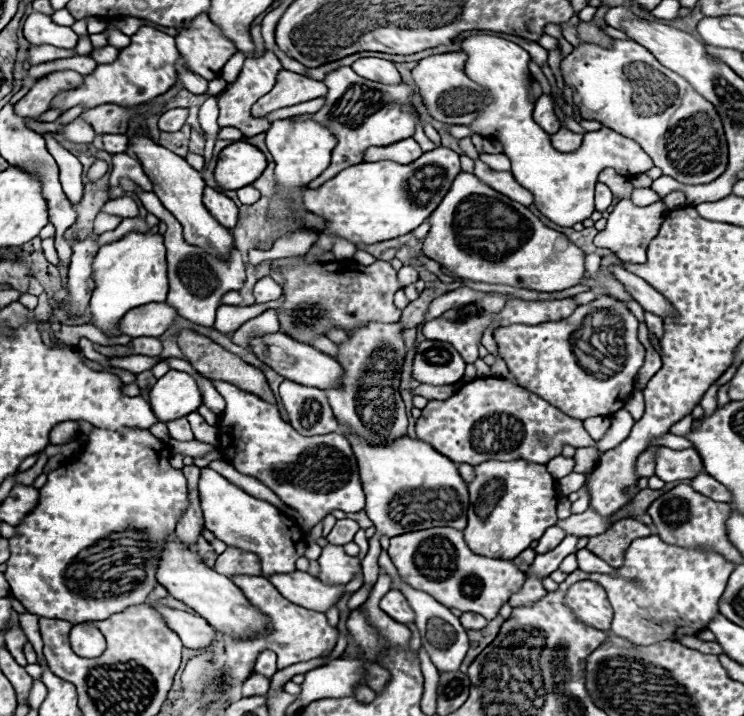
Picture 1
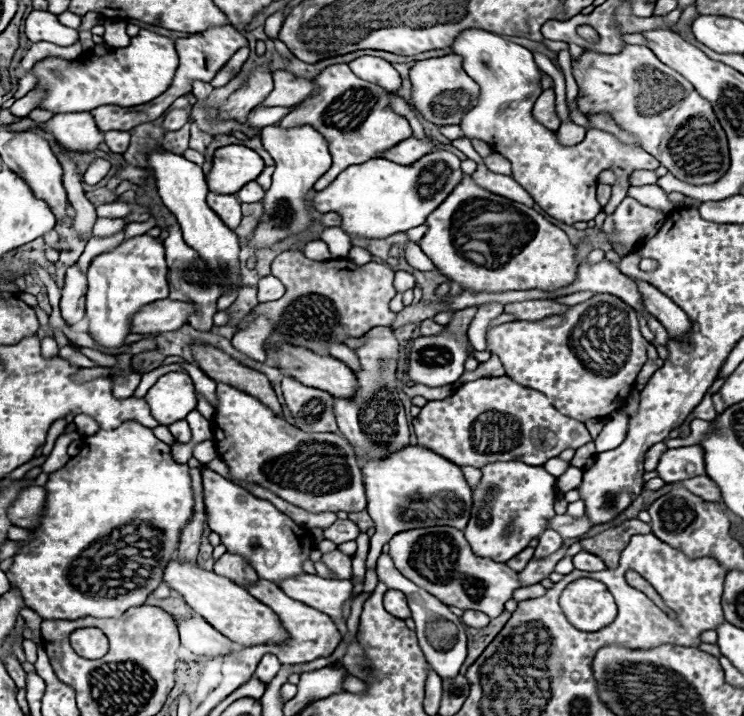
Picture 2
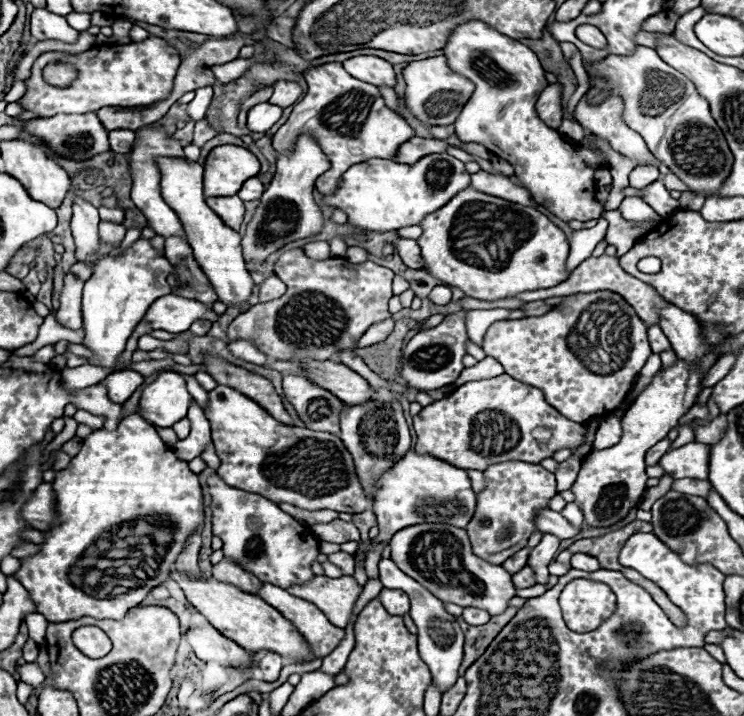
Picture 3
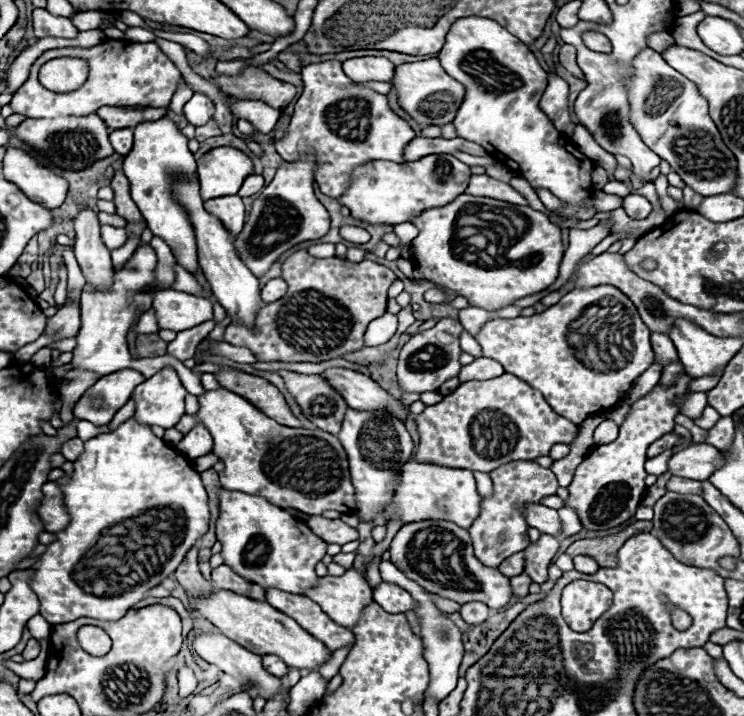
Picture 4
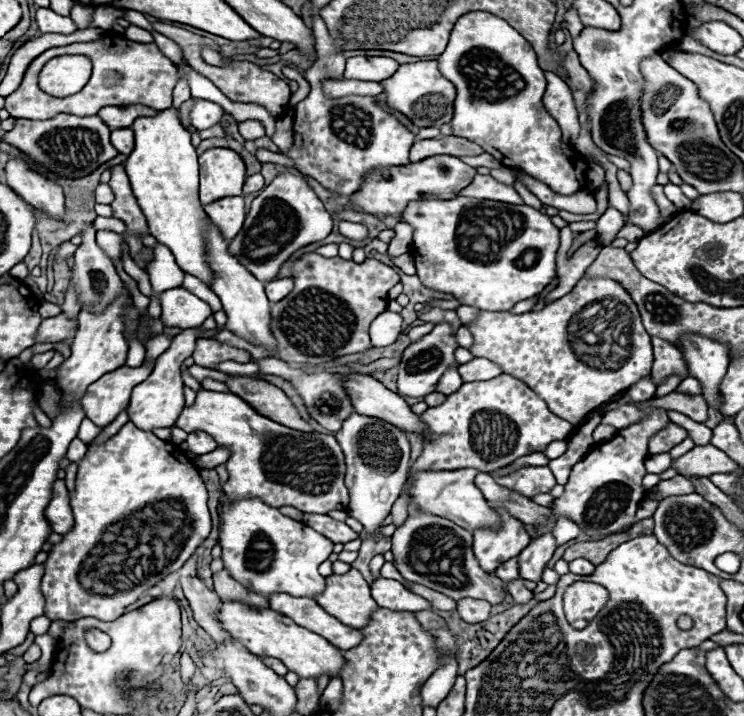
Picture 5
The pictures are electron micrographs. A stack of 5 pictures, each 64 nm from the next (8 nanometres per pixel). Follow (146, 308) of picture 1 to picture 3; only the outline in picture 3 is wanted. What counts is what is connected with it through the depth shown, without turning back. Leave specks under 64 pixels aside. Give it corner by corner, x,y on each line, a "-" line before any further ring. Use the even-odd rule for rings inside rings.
166,294
148,308
144,318
152,324
154,330
166,330
178,334
190,330
192,322
196,320
210,320
214,323
219,315
212,312
208,306
204,306
202,302
182,298
176,294

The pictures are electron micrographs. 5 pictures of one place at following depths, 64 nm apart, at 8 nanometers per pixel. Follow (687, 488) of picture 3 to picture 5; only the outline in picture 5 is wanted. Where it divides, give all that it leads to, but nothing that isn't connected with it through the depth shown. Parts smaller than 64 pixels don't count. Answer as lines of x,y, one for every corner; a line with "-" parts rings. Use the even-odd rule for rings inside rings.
674,476
670,480
660,480
656,484
656,490
658,490
658,496
660,498
668,498
668,496
682,496
682,494
692,494
696,492
692,482
688,482
688,478
684,476

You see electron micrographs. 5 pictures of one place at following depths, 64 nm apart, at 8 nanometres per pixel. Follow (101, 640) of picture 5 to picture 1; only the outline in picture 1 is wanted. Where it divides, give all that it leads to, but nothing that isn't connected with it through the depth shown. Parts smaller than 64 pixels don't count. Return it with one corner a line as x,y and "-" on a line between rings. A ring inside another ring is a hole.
76,624
70,631
70,646
78,656
96,658
104,654
106,640
96,626

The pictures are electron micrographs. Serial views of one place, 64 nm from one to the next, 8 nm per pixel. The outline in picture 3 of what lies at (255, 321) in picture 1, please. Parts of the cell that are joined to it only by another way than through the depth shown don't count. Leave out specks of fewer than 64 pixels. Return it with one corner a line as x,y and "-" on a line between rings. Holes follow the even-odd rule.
236,340
236,342
230,342
228,344
228,350
240,358
240,360
246,360
246,362
252,362
252,364
266,364
266,356
256,348
252,346
248,340

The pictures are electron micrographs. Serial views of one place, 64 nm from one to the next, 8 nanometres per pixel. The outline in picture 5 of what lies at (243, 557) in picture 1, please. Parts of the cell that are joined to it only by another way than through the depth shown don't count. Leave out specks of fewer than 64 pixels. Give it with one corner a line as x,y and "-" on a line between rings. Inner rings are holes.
226,570
214,574
214,590
218,594
220,600
224,602
242,602
246,606
252,606
256,610
268,608
268,600
260,594
254,594
250,590
246,590
240,582
236,582

